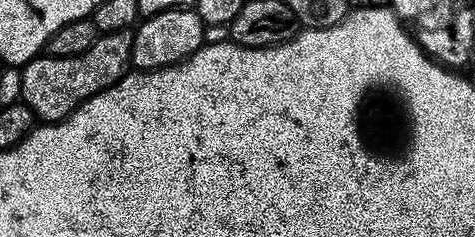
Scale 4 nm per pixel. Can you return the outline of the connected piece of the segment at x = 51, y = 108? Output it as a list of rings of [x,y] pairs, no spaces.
[[[104,32],[85,54],[73,54],[69,58],[40,54],[22,65],[19,92],[23,96],[20,97],[40,121],[64,120],[74,108],[126,76],[130,68],[131,32]]]

